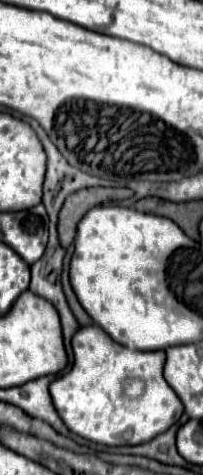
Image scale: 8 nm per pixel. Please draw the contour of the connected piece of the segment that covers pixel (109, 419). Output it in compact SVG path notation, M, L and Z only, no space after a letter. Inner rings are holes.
M89 325L81 327L73 335L73 353L75 353L75 363L69 373L61 375L55 379L49 387L53 403L57 413L61 415L63 423L77 435L103 443L103 445L141 445L151 441L153 437L165 433L173 423L179 421L183 415L183 405L177 393L169 387L169 383L163 377L163 365L165 365L165 351L131 351L125 349L123 345L115 343L99 325ZM125 379L141 379L145 383L145 391L139 399L131 399L123 391Z

